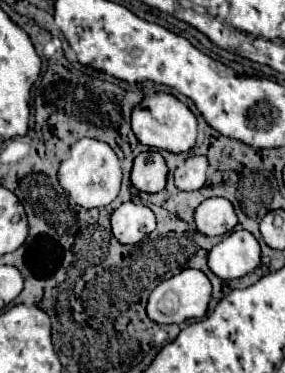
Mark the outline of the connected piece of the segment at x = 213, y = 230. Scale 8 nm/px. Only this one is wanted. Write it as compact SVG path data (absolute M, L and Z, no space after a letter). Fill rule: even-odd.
M223 197L205 199L195 211L195 225L197 225L199 233L205 233L209 237L225 235L235 229L237 213L235 213L231 201L227 201Z

